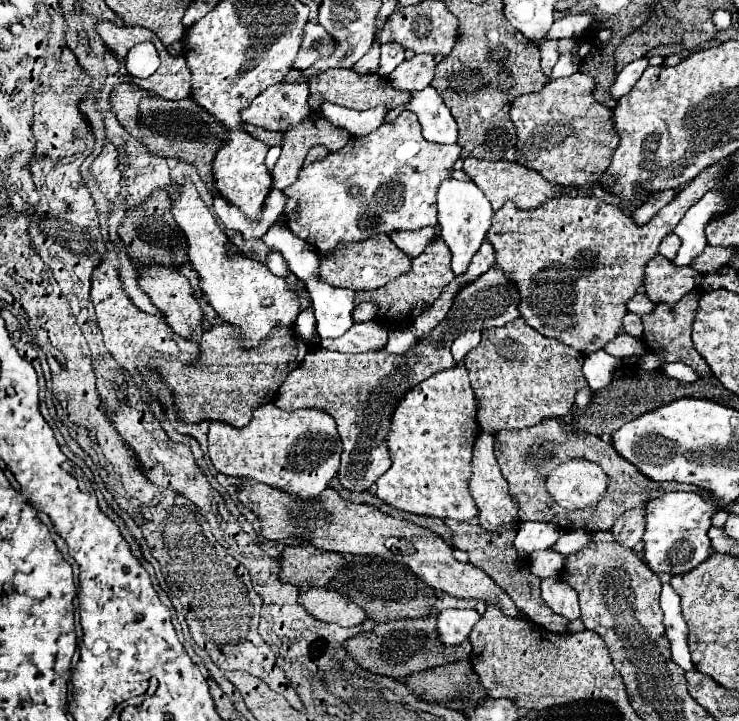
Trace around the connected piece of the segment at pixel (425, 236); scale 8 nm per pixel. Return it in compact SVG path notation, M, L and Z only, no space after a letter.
M425 227L425 229L417 229L417 231L393 231L393 233L389 233L389 239L401 251L405 251L405 255L409 255L413 259L423 253L423 249L431 243L435 233L437 233L435 227Z

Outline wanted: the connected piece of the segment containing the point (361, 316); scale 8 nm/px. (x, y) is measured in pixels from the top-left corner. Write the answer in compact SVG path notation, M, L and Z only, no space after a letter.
M359 303L353 309L353 323L365 323L371 321L377 313L377 305L375 303Z

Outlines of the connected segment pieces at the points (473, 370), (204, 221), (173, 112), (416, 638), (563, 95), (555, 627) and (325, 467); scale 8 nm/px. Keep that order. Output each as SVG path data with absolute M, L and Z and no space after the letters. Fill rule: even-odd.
M521 317L501 329L483 331L481 343L463 359L471 387L477 399L477 421L485 433L499 429L531 427L547 417L565 417L571 413L575 393L587 387L583 377L583 353L557 339L543 337Z
M185 177L181 185L165 187L171 199L171 215L181 227L185 241L187 241L187 255L189 265L199 275L199 289L207 303L215 309L217 317L225 323L239 327L239 347L253 349L269 339L273 327L293 327L297 315L301 313L299 299L287 285L283 277L273 275L263 263L249 259L241 253L229 257L227 255L227 241L225 229L217 223L211 209L205 207L203 199L199 197L193 183ZM271 297L273 305L263 307L263 299Z
M133 83L115 85L109 101L111 101L111 111L117 115L117 121L125 127L125 131L129 131L129 135L137 137L151 155L177 157L193 163L205 185L209 185L211 193L217 195L211 165L215 151L219 149L225 137L225 131L221 131L221 125L207 111L195 105L193 99L181 99L181 101L161 99L151 91L141 91Z
M435 615L421 617L421 619L397 619L375 625L367 633L359 633L345 643L347 655L361 667L377 675L393 677L393 679L405 679L413 671L427 671L439 665L447 665L453 661L469 659L471 655L471 643L463 641L455 647L445 647L439 643L435 633Z
M575 73L549 81L541 91L521 95L511 105L511 121L517 129L517 163L539 171L551 183L587 191L609 163L619 137L613 129L611 109L593 101L593 79Z
M447 519L445 525L453 531L453 547L465 551L469 555L469 563L479 567L479 569L485 569L485 573L513 599L513 603L525 611L525 615L537 623L539 627L551 631L551 633L567 633L567 625L569 621L561 615L555 615L547 603L541 599L539 595L539 579L529 573L529 567L527 567L527 559L519 559L517 561L517 551L513 547L513 539L517 535L515 529L499 529L499 531L485 531L477 521L473 523L461 523L461 521L451 521Z
M275 403L257 407L251 423L243 429L213 421L207 443L209 459L219 473L269 483L305 499L317 497L327 489L329 481L337 475L339 455L343 451L333 417L313 409L283 411Z

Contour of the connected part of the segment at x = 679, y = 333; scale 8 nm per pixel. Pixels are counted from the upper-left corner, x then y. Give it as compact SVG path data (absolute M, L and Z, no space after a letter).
M699 289L691 291L675 307L667 307L665 303L659 303L653 313L649 313L649 315L643 317L643 325L645 325L643 343L647 345L649 351L661 353L665 357L665 361L681 361L681 363L689 365L691 369L699 371L699 375L711 377L711 369L707 367L705 359L701 359L701 355L695 351L693 341L691 341L691 325L695 321L695 311L697 311L697 299L699 299L699 295L701 295Z

